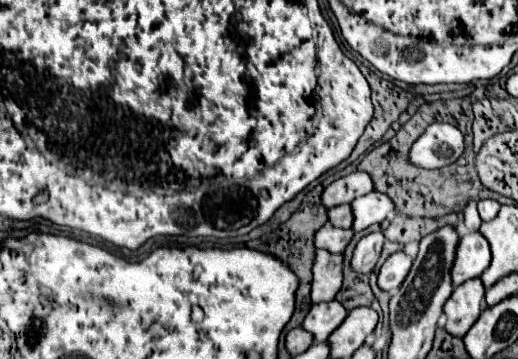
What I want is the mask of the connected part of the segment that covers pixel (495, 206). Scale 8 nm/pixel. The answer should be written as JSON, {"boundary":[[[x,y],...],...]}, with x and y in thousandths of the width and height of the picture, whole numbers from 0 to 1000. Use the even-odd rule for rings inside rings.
{"boundary":[[[934,552],[923,563],[923,591],[927,591],[927,607],[931,613],[950,613],[965,585],[965,563],[961,557],[950,557],[950,552]]]}

